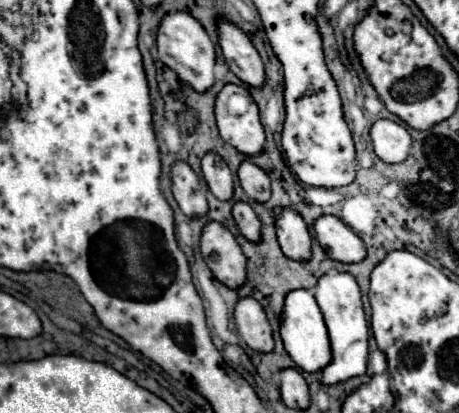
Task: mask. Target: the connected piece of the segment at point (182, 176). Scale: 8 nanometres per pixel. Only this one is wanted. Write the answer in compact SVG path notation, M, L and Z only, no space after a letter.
M182 160L172 162L170 166L172 194L186 216L204 216L208 202L204 192L200 190L200 182L196 172Z

